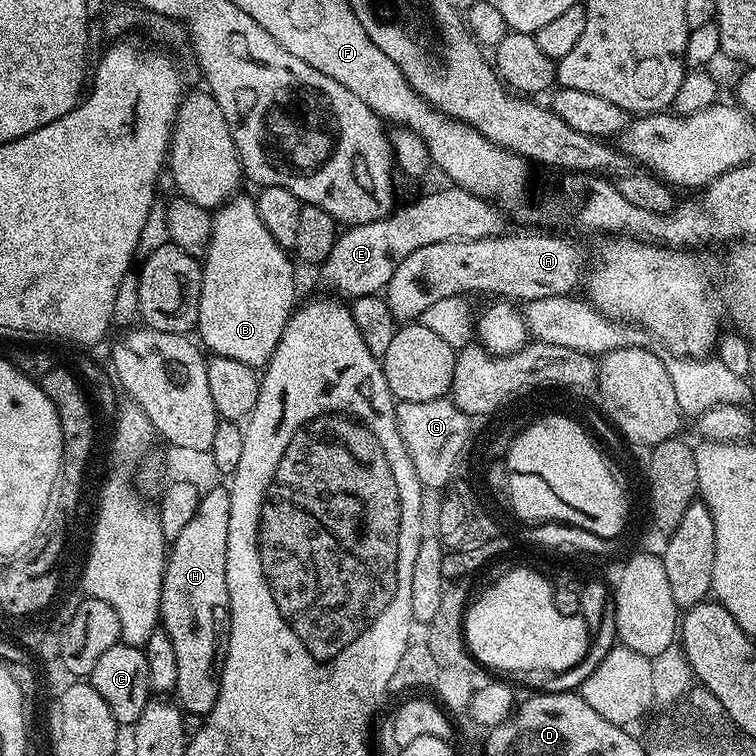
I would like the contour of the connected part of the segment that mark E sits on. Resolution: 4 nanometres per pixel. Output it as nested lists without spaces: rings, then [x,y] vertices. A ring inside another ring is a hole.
[[[447,187],[440,188],[405,208],[397,207],[386,220],[345,227],[336,237],[334,250],[330,250],[330,254],[318,268],[325,286],[332,291],[329,293],[349,301],[383,293],[390,278],[394,278],[394,270],[398,270],[398,262],[414,254],[414,250],[431,246],[434,242],[486,238],[501,235],[505,231],[504,216],[495,203],[476,196],[465,188]]]

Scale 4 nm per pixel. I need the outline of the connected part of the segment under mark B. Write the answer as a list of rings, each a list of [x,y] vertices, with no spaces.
[[[237,194],[215,209],[208,250],[202,260],[200,305],[195,331],[200,332],[199,343],[212,356],[234,358],[234,362],[242,362],[246,366],[260,370],[274,354],[278,338],[282,338],[282,330],[286,330],[286,322],[297,307],[296,272],[292,269],[293,261],[289,253],[282,246],[278,246],[278,242],[270,238],[270,230],[262,226],[255,199],[251,195],[244,195]]]

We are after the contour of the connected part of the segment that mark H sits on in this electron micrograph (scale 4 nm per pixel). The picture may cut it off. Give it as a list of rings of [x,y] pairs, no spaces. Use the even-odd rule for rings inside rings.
[[[227,487],[205,491],[197,504],[194,518],[183,527],[181,534],[170,544],[166,552],[160,595],[160,624],[166,630],[166,634],[170,634],[170,643],[173,644],[178,657],[178,682],[174,696],[179,707],[189,717],[203,718],[210,710],[214,710],[214,702],[218,702],[222,666],[228,649],[228,631],[232,617],[232,613],[228,611],[226,586],[226,538],[230,534],[228,493]]]

